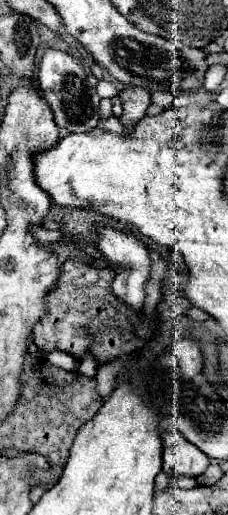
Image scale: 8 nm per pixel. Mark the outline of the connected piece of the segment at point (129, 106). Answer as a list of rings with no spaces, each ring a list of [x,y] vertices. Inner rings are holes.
[[[132,86],[132,88],[122,90],[118,96],[124,108],[124,114],[120,116],[120,120],[124,122],[124,126],[132,128],[140,118],[146,116],[146,108],[150,106],[150,92],[146,88]]]

